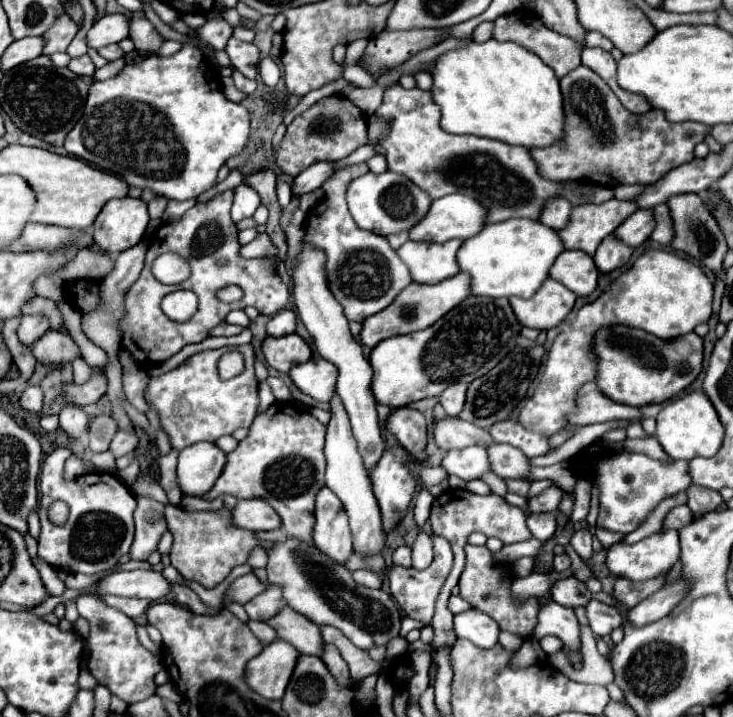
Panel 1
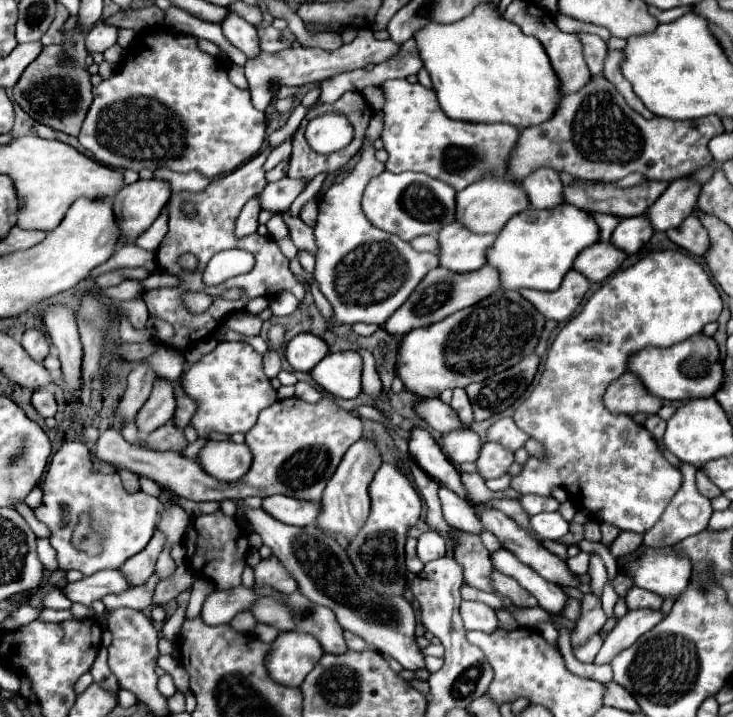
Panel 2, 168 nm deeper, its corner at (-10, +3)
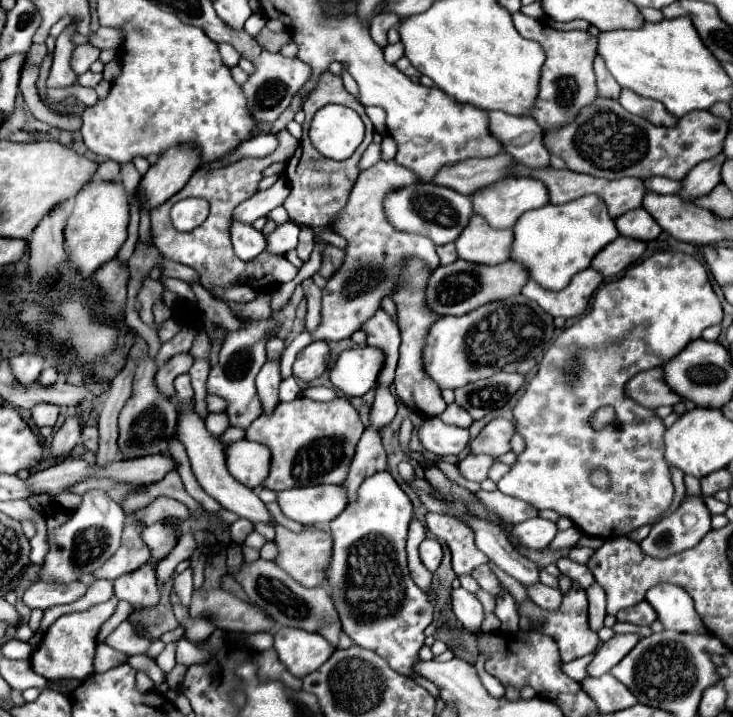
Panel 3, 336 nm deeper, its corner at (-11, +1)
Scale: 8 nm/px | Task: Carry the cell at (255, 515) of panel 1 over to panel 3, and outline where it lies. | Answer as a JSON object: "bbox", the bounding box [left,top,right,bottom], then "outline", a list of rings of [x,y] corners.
{"bbox":[278,485,348,527],"outline":[[[344,485],[294,487],[278,493],[278,505],[286,517],[302,525],[324,527],[346,509],[348,497]]]}

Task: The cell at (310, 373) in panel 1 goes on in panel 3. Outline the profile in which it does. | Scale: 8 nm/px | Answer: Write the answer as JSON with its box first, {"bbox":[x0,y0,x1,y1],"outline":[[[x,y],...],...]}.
{"bbox":[330,347,384,397],"outline":[[[354,347],[344,351],[334,369],[330,381],[336,389],[350,397],[360,397],[368,389],[376,387],[376,379],[384,369],[384,353],[378,347]]]}

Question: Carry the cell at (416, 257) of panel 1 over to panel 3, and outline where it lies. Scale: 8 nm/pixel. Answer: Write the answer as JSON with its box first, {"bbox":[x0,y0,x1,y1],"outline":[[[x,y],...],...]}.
{"bbox":[456,215,512,265],"outline":[[[474,215],[464,233],[456,239],[456,249],[460,259],[496,265],[510,259],[512,241],[512,229],[494,229],[482,215]]]}

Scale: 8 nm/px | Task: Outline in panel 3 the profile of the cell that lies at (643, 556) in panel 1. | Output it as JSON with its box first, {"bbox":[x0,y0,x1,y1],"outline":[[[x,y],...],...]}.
{"bbox":[646,585,708,635],"outline":[[[656,585],[648,591],[646,601],[658,613],[658,621],[664,625],[664,629],[692,635],[708,633],[692,605],[692,597],[688,597],[684,589],[674,585]]]}

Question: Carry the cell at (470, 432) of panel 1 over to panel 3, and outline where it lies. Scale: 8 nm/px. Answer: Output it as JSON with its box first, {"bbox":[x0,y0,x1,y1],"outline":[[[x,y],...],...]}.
{"bbox":[392,259,446,417],"outline":[[[410,259],[406,263],[406,267],[402,269],[400,275],[400,283],[392,293],[392,299],[396,303],[396,315],[398,315],[398,327],[400,327],[400,335],[402,335],[402,345],[400,345],[400,361],[396,367],[396,379],[394,379],[394,387],[398,397],[410,407],[416,409],[420,413],[424,413],[426,417],[436,417],[446,409],[446,401],[440,395],[440,387],[428,377],[428,373],[424,371],[422,365],[422,349],[428,337],[430,327],[434,325],[436,319],[440,319],[440,315],[436,315],[434,311],[430,311],[426,307],[426,287],[428,287],[428,279],[430,279],[430,267],[426,265],[426,261],[422,259]]]}

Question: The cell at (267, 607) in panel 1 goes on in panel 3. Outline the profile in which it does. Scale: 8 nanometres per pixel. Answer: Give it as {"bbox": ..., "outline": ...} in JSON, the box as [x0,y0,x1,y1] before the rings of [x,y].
{"bbox":[170,593,216,643],"outline":[[[171,593],[170,600],[172,603],[172,607],[174,610],[174,614],[179,624],[184,627],[184,639],[188,639],[188,641],[192,641],[192,643],[202,643],[202,641],[206,641],[210,635],[212,635],[212,631],[216,629],[212,622],[208,617],[200,616],[197,618],[191,618],[188,615],[188,609],[186,607],[182,607],[180,605],[180,601],[178,601],[178,597]]]}

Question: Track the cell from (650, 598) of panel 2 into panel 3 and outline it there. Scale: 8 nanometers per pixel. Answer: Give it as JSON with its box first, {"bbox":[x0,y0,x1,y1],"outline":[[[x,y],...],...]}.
{"bbox":[616,601,656,625],"outline":[[[642,601],[640,605],[634,605],[632,609],[620,611],[616,619],[624,623],[634,623],[634,625],[650,625],[656,621],[656,611],[646,601]]]}

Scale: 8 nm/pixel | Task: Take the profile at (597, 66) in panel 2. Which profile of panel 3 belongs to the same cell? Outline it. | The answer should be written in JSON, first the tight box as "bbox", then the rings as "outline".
{"bbox":[594,57,622,99],"outline":[[[596,57],[596,61],[594,61],[594,73],[596,73],[596,83],[598,83],[598,95],[606,97],[606,99],[618,99],[622,87],[608,73],[608,69],[606,69],[604,61],[600,61],[600,57]]]}

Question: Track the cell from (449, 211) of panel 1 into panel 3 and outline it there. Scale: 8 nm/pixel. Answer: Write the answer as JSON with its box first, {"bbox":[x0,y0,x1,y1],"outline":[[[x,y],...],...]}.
{"bbox":[472,177,550,229],"outline":[[[504,177],[494,185],[488,185],[480,189],[476,195],[472,195],[474,213],[480,213],[482,217],[486,217],[486,221],[496,229],[514,227],[514,223],[520,219],[522,213],[544,207],[548,201],[550,201],[548,189],[538,179],[528,179],[528,177]]]}

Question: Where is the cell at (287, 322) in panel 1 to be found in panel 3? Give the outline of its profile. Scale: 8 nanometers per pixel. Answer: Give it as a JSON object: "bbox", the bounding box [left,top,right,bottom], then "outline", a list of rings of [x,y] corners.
{"bbox":[256,361,280,413],"outline":[[[268,361],[258,377],[256,377],[256,391],[262,401],[262,413],[272,413],[276,409],[278,401],[278,385],[280,385],[280,363],[278,361]]]}

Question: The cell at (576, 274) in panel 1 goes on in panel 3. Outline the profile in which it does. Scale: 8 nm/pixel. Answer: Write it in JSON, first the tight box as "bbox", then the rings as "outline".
{"bbox":[592,235,646,277],"outline":[[[620,235],[616,241],[612,241],[612,245],[606,245],[606,249],[602,249],[596,259],[592,259],[592,267],[598,269],[604,277],[616,277],[626,267],[636,263],[644,251],[646,241]]]}

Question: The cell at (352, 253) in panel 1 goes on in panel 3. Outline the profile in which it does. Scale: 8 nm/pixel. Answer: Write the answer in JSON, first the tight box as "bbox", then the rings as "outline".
{"bbox":[280,161,438,377],"outline":[[[378,161],[374,167],[360,173],[346,209],[340,213],[338,221],[332,225],[338,229],[338,233],[348,241],[346,247],[346,259],[342,269],[338,269],[322,289],[322,323],[314,333],[300,333],[284,351],[280,367],[282,377],[292,375],[292,363],[298,351],[302,351],[312,341],[340,341],[350,337],[354,331],[360,329],[368,317],[380,307],[380,301],[384,297],[390,297],[394,287],[400,281],[400,271],[404,269],[404,259],[408,257],[420,257],[426,259],[430,269],[438,267],[438,255],[436,245],[418,233],[404,233],[392,227],[392,223],[386,219],[384,213],[384,199],[394,189],[402,189],[408,185],[416,185],[418,177],[392,161]]]}

